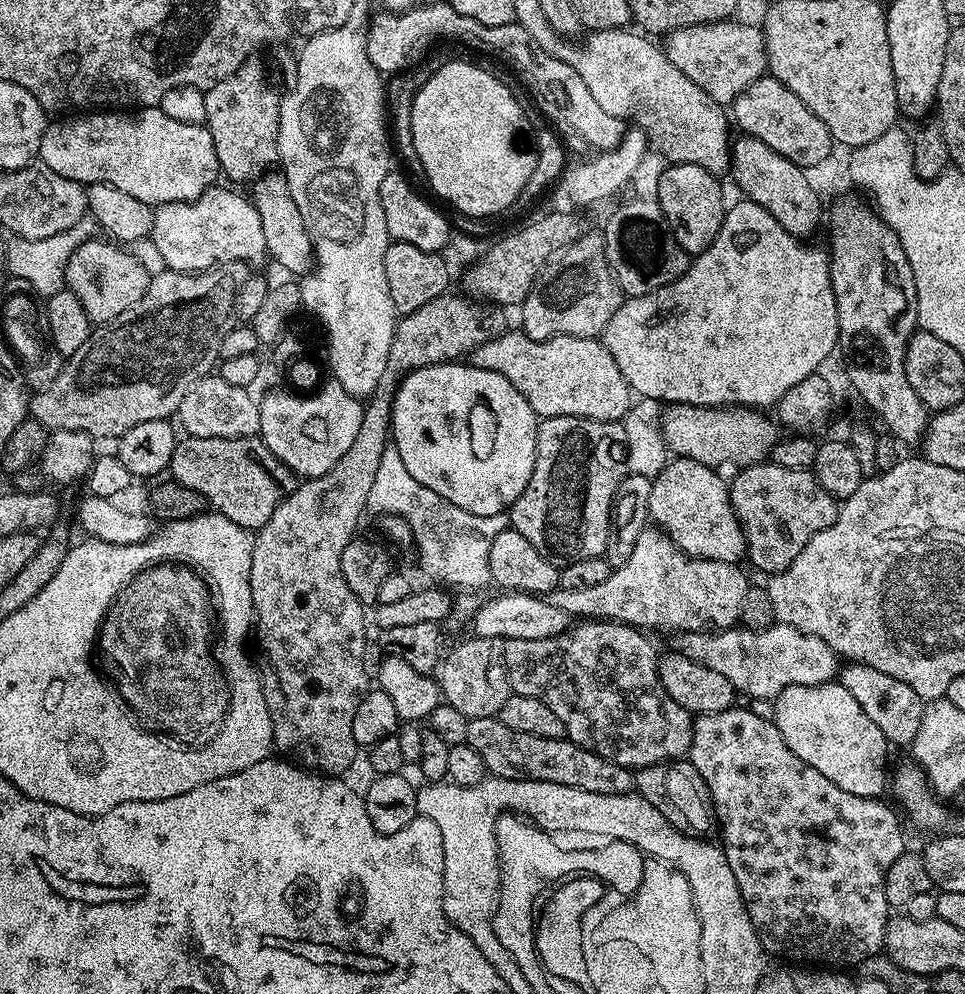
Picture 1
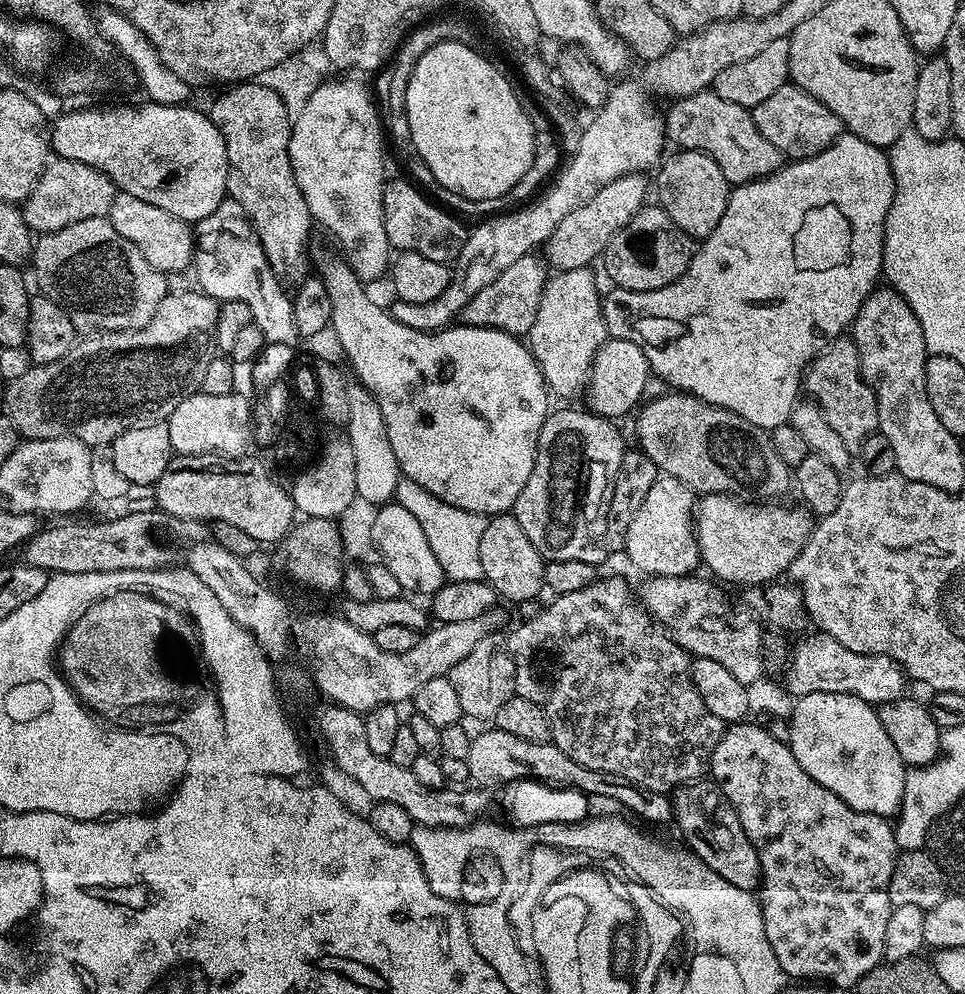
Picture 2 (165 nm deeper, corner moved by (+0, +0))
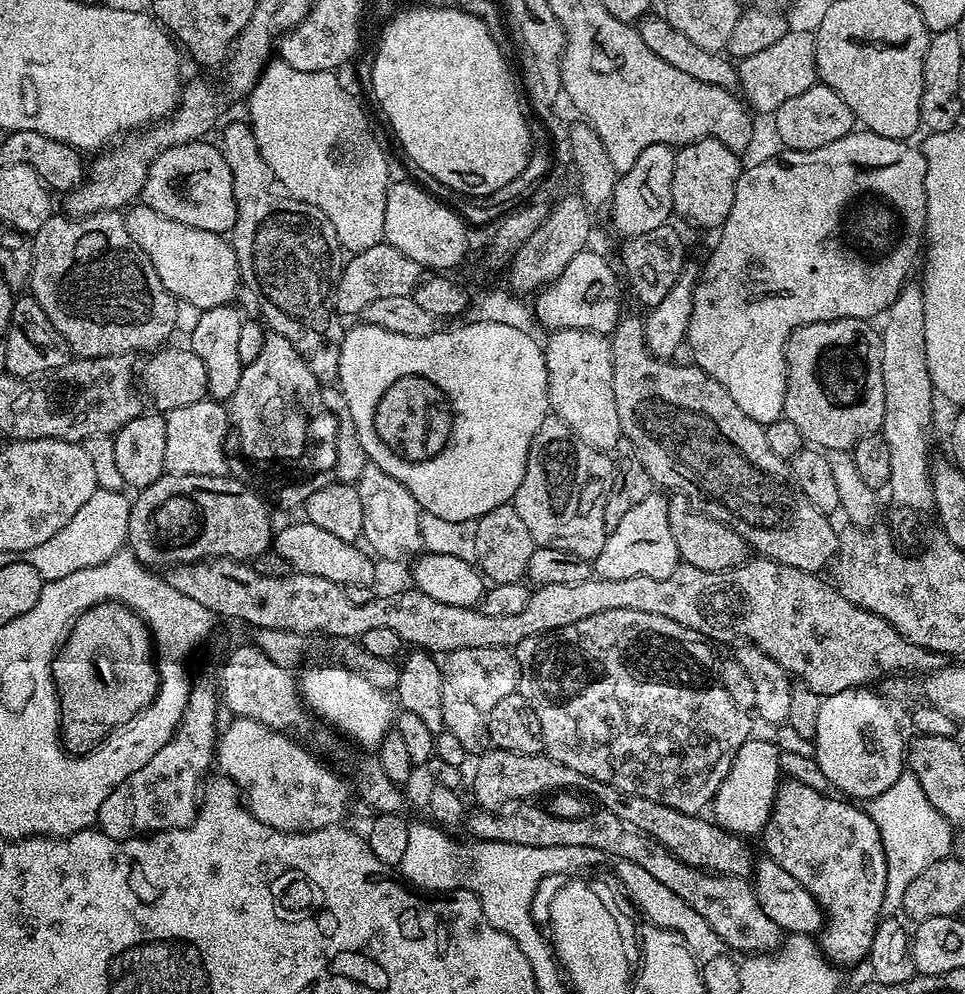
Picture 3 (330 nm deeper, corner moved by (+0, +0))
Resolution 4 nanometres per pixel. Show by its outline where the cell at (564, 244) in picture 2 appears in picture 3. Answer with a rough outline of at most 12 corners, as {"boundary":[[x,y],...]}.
{"boundary":[[651,144],[619,173],[610,224],[621,237],[673,219],[677,149]]}

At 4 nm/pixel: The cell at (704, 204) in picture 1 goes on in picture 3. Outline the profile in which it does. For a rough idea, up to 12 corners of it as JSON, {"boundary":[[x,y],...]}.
{"boundary":[[714,138],[677,151],[672,210],[719,229],[741,157]]}

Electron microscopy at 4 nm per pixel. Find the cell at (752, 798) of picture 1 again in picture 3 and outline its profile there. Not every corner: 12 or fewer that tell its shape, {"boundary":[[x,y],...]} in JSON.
{"boundary":[[781,779],[762,839],[826,917],[831,963],[867,961],[884,912],[878,826]]}

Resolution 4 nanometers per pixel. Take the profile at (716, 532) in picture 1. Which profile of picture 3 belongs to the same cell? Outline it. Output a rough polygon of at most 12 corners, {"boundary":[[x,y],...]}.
{"boundary":[[653,490],[608,533],[601,580],[670,578],[681,559]]}

